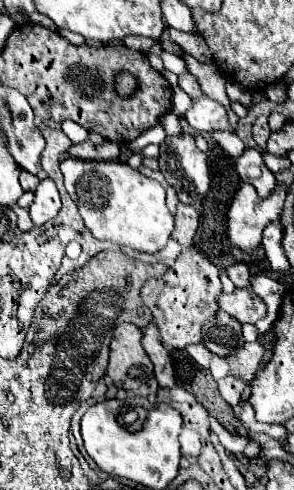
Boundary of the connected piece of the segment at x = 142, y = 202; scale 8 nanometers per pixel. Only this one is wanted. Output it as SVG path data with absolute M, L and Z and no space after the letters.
M66 158L60 162L64 186L74 198L86 228L98 240L110 240L138 252L158 252L170 238L174 216L166 206L166 190L160 182L146 178L122 162L92 162Z

